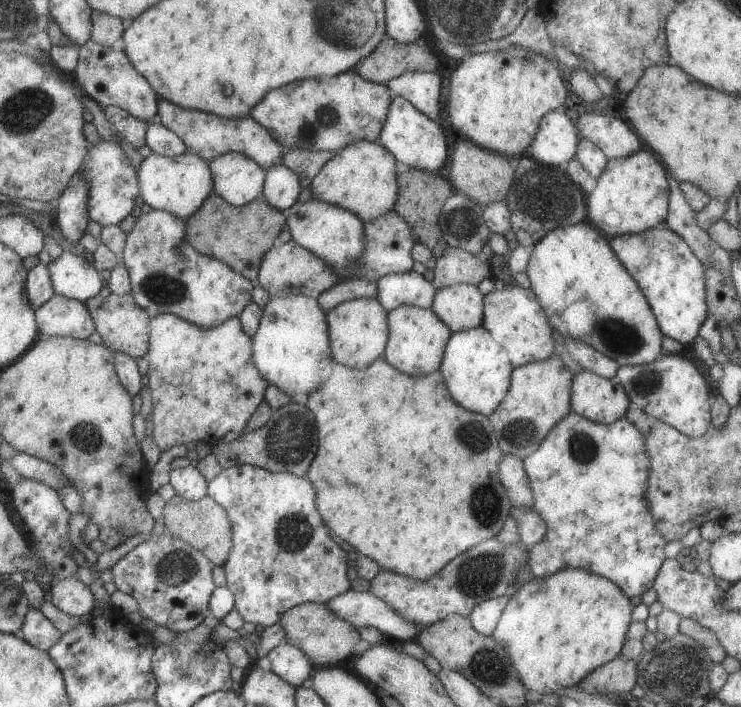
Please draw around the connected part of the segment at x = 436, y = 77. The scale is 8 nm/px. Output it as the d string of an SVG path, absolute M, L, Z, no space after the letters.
M408 70L402 76L388 80L391 95L408 100L420 113L431 120L440 118L442 100L442 76L438 72L417 72Z

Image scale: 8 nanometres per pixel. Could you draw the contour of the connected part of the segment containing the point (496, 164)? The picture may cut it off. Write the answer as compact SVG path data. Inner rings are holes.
M460 140L456 148L449 152L450 182L456 192L466 194L473 202L480 204L483 208L490 202L506 201L508 190L514 180L514 169L508 164L508 157L482 148L473 141Z

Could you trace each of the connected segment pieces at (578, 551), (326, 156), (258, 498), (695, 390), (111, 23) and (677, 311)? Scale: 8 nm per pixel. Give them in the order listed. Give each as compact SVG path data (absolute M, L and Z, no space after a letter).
M571 412L568 416L564 416L564 418L548 432L548 436L544 438L544 441L530 456L526 456L526 458L523 459L523 466L526 476L528 476L530 490L532 490L532 498L534 498L534 504L532 504L531 510L536 512L546 524L546 536L544 536L544 540L540 540L538 544L534 544L529 548L529 568L533 577L547 578L566 568L580 568L581 570L594 572L594 574L598 574L614 582L614 584L626 594L628 599L643 596L644 593L654 587L658 572L665 562L666 554L664 554L664 548L666 548L668 541L664 540L662 534L659 534L658 530L656 530L654 518L650 516L648 502L646 502L646 498L644 498L646 488L648 488L650 460L648 460L648 454L646 454L646 446L644 446L644 434L642 434L634 424L631 424L626 417L623 417L613 424L602 425L592 422L592 420L587 420L577 413Z
M287 149L282 156L282 164L290 168L301 182L301 188L310 188L312 180L318 172L328 164L328 160L334 156L334 151L308 151L299 149Z
M242 464L232 466L231 468L223 469L220 474L216 476L211 482L208 482L208 495L214 498L217 504L220 504L228 514L232 528L232 550L224 562L224 571L226 571L226 587L234 594L235 606L234 608L240 613L245 622L255 625L262 624L262 626L269 627L280 622L280 618L284 616L284 612L292 609L301 603L314 602L317 604L328 603L328 600L344 594L351 589L351 582L348 580L347 569L350 563L348 554L334 540L332 532L324 526L324 520L318 514L316 508L316 492L310 480L306 478L295 476L293 473L272 473L262 468Z
M666 353L649 364L620 365L617 376L632 407L642 409L650 419L660 420L689 438L700 438L711 426L710 388L692 360Z
M92 11L92 34L91 40L107 48L115 48L120 45L127 22L120 17L111 14Z
M665 226L639 234L620 234L609 241L616 257L640 286L662 334L682 345L692 343L708 318L708 310L704 266L690 246Z

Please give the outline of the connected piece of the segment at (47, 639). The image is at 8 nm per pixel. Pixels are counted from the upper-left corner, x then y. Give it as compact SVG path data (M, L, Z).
M28 608L20 637L31 646L48 651L60 640L62 634L39 609Z

